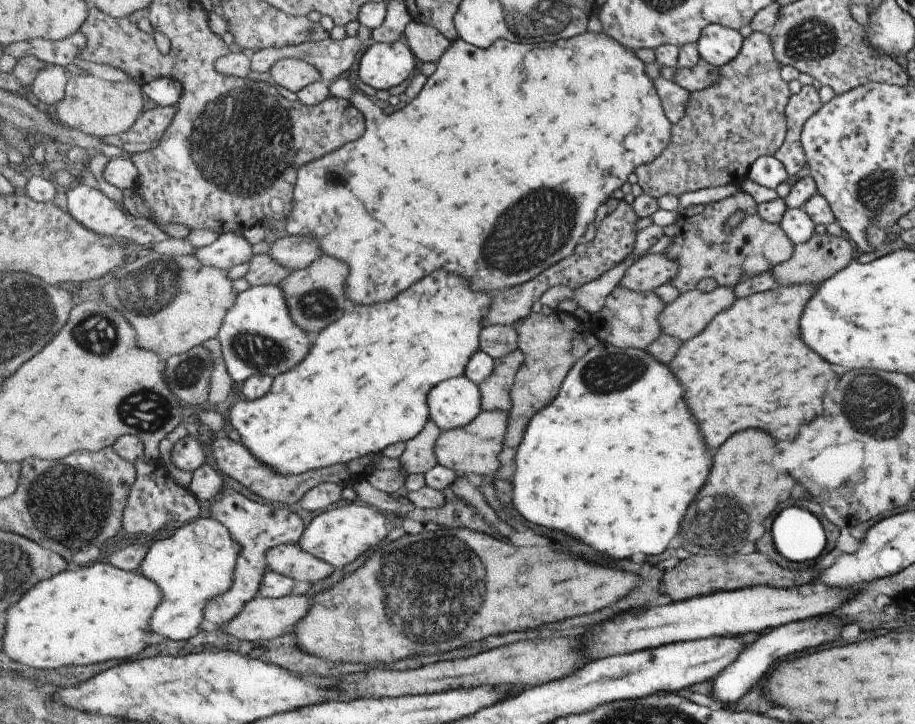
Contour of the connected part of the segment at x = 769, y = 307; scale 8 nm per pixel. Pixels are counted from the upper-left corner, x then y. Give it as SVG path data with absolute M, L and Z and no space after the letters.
M811 283L777 285L735 299L727 310L716 314L699 334L683 342L668 362L675 378L679 378L685 388L685 398L691 402L691 414L695 414L699 422L708 454L713 454L733 433L747 428L769 430L767 426L773 420L783 426L769 434L777 440L789 440L797 434L801 422L809 422L821 414L823 396L831 392L829 382L835 384L839 376L829 368L829 362L819 358L799 338L800 318L805 303L816 293L816 286Z

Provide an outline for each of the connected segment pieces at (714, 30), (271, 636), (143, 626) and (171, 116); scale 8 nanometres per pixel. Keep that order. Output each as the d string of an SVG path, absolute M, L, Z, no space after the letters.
M710 24L702 28L694 45L701 59L720 67L737 56L743 39L738 30Z
M287 595L286 597L255 597L237 618L221 627L229 634L244 641L273 641L294 630L313 608L313 598L305 595Z
M104 561L87 567L71 567L61 574L39 582L7 610L4 650L10 658L37 668L61 668L71 664L85 666L97 662L135 660L149 646L151 619L163 602L162 588L138 571L126 571Z
M157 105L154 108L146 110L145 113L139 117L139 120L126 133L113 135L108 137L111 145L118 146L126 152L126 156L132 156L135 153L144 153L154 148L157 148L162 141L162 136L165 136L168 126L175 120L175 115L178 111L178 105L170 107L162 107Z

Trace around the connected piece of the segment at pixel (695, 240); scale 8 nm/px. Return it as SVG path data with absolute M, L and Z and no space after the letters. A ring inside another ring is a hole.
M745 191L726 197L720 201L710 202L702 205L691 206L684 210L673 212L675 220L671 225L664 228L664 235L673 236L673 245L663 252L666 258L670 258L678 264L678 273L670 280L679 293L687 292L696 288L697 283L703 279L714 278L718 285L733 287L742 280L771 271L775 265L786 261L792 256L794 244L783 232L777 223L763 220L756 211L756 202ZM736 210L744 212L744 219L730 233L724 233L722 226L727 217Z

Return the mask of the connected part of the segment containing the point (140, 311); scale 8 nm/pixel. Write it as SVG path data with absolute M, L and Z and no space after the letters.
M152 252L113 272L115 280L107 284L105 300L111 302L117 310L123 310L127 318L131 318L131 324L138 330L138 345L143 346L143 349L155 351L165 360L217 338L227 313L238 301L239 294L235 292L233 280L227 276L227 270L205 266L195 255L172 257Z

